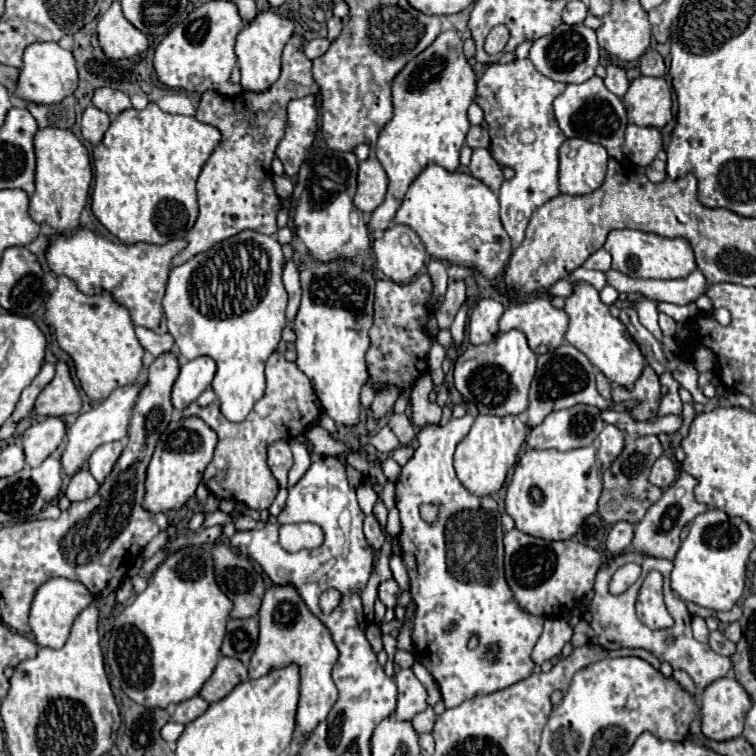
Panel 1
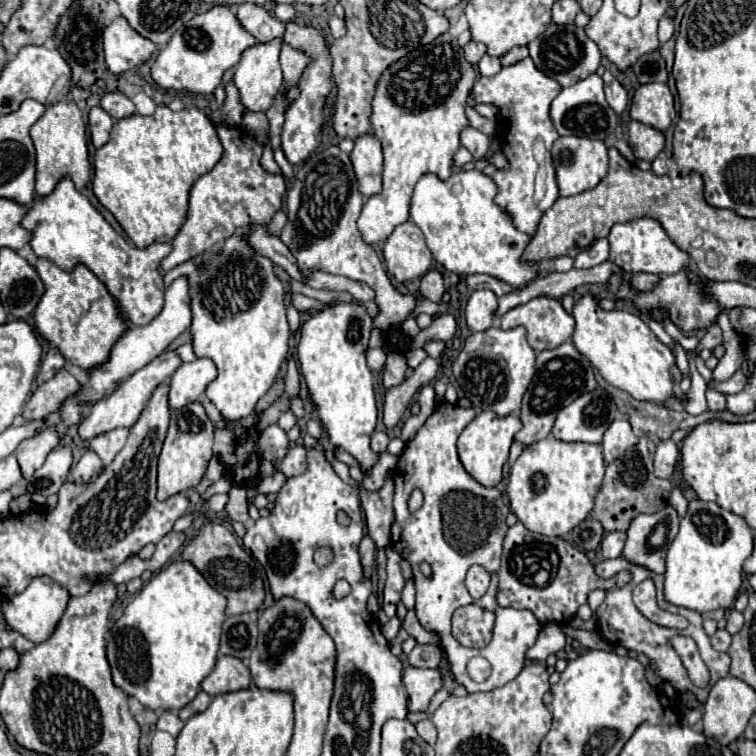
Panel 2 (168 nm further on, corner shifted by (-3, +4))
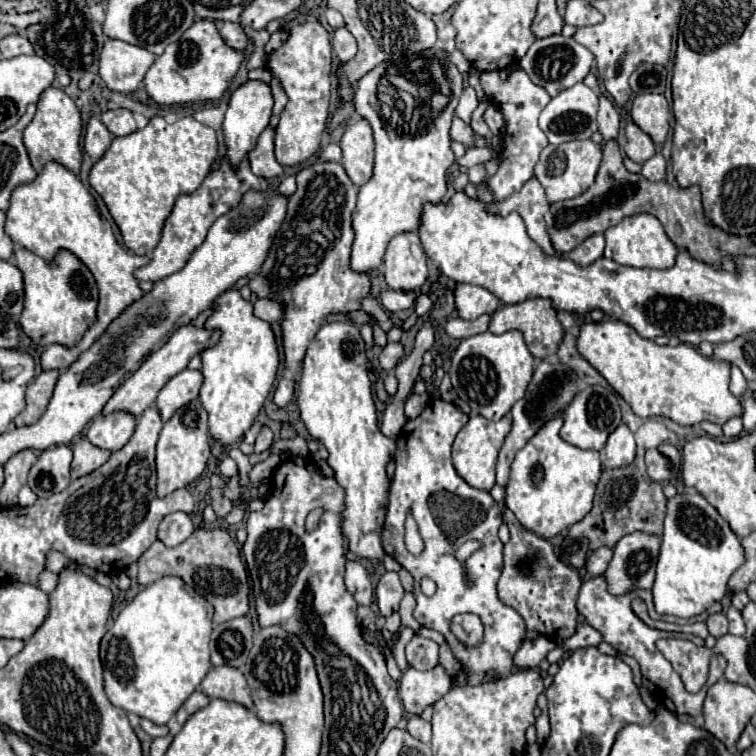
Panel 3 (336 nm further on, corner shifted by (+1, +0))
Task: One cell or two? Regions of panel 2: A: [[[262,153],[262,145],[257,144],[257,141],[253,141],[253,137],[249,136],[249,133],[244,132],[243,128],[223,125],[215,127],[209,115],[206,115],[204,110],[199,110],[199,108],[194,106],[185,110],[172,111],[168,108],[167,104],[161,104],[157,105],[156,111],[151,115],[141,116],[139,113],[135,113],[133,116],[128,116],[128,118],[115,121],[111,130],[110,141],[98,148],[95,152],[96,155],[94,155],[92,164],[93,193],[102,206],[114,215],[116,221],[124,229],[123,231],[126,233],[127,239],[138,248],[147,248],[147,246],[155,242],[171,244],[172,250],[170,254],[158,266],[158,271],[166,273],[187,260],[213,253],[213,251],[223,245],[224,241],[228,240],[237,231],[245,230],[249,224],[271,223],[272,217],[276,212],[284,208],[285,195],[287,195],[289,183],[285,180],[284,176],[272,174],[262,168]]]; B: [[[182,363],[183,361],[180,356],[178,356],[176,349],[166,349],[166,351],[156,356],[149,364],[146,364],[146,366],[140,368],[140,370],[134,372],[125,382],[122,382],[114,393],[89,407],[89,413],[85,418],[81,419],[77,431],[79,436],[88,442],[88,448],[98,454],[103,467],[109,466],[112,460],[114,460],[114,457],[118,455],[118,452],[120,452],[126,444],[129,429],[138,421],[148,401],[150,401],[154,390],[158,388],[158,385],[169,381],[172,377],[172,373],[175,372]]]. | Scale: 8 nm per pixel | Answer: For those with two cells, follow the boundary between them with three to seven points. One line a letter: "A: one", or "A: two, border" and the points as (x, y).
A: two, border (216, 127), (222, 153), (214, 165), (189, 188), (185, 218), (170, 242)
B: two, border (128, 429), (126, 427), (112, 428), (87, 441)

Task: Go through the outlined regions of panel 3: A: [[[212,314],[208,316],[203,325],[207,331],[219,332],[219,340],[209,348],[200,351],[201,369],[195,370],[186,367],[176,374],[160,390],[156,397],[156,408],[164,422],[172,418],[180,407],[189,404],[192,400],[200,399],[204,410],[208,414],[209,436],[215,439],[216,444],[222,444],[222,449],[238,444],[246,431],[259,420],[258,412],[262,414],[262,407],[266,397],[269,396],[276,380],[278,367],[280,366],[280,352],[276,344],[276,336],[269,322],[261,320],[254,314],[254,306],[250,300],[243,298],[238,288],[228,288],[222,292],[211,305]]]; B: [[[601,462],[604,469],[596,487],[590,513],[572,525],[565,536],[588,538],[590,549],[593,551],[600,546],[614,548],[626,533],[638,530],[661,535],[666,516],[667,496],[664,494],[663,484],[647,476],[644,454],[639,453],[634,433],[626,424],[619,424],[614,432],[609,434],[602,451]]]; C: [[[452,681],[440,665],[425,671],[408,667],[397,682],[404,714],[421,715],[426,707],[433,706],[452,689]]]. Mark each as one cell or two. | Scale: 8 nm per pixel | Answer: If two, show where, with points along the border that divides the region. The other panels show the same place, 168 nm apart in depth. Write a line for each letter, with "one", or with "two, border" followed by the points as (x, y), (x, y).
A: two, border (201, 369), (203, 381), (199, 387), (199, 398)
B: two, border (639, 453), (630, 463), (620, 467), (604, 468)
C: one

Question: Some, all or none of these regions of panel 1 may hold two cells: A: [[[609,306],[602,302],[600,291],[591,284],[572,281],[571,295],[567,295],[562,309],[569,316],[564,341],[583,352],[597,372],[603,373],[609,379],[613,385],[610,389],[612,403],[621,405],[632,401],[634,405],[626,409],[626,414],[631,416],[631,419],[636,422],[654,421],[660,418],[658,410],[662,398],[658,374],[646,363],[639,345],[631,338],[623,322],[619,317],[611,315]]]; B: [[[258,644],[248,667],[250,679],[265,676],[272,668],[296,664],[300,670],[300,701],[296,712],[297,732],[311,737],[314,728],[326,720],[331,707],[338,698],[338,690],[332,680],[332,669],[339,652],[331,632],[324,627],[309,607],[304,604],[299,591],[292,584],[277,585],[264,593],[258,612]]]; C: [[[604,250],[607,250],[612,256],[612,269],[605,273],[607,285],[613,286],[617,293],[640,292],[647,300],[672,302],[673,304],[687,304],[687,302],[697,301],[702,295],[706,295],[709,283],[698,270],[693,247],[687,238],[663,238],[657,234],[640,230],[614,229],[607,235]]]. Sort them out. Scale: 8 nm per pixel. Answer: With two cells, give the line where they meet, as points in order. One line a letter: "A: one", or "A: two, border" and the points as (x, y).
A: two, border (646, 363), (632, 386), (627, 387), (620, 384), (613, 386)
B: one
C: two, border (612, 269), (631, 277), (652, 279), (677, 279), (694, 269), (697, 270)

